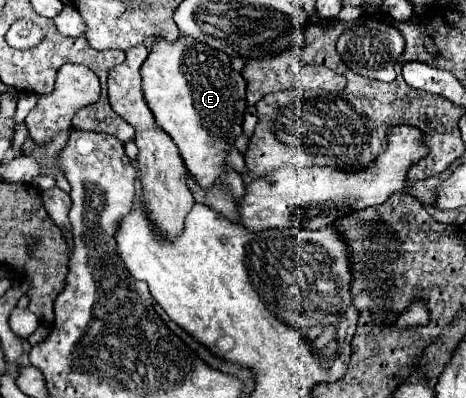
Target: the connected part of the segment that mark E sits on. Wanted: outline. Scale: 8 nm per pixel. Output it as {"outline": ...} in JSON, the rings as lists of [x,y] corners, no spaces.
{"outline":[[[179,36],[175,42],[169,42],[165,38],[157,38],[153,42],[151,52],[141,66],[141,78],[145,102],[149,104],[155,122],[173,138],[187,170],[195,176],[199,186],[211,188],[211,184],[215,184],[215,180],[223,176],[225,156],[233,148],[235,138],[243,132],[241,124],[247,108],[243,76],[231,68],[231,60],[225,52],[219,52],[199,40],[193,40],[191,36]]]}

